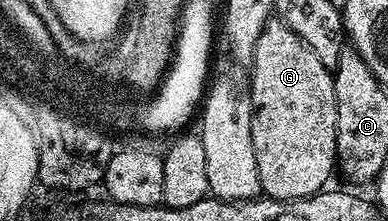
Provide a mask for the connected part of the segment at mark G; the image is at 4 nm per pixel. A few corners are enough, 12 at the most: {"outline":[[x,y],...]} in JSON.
{"outline":[[281,18],[248,99],[260,186],[308,198],[336,172],[331,69]]}

